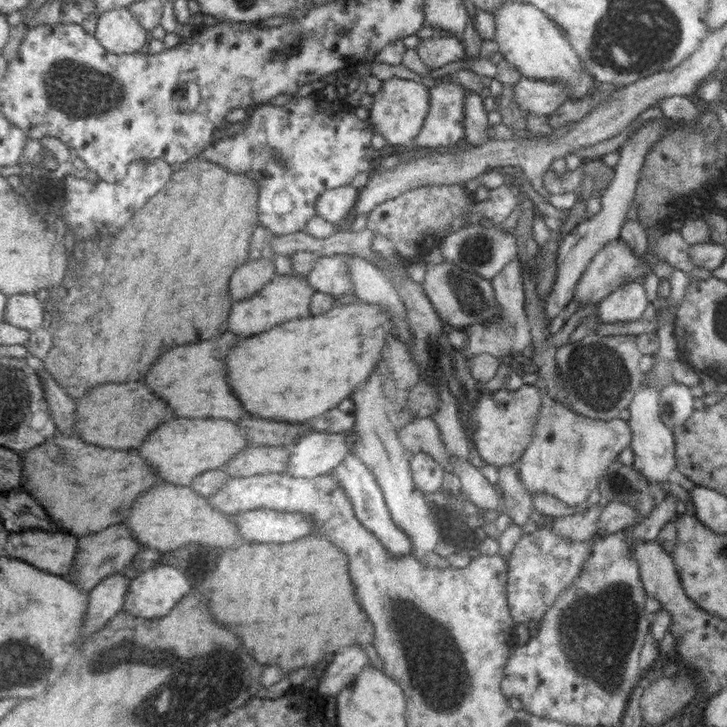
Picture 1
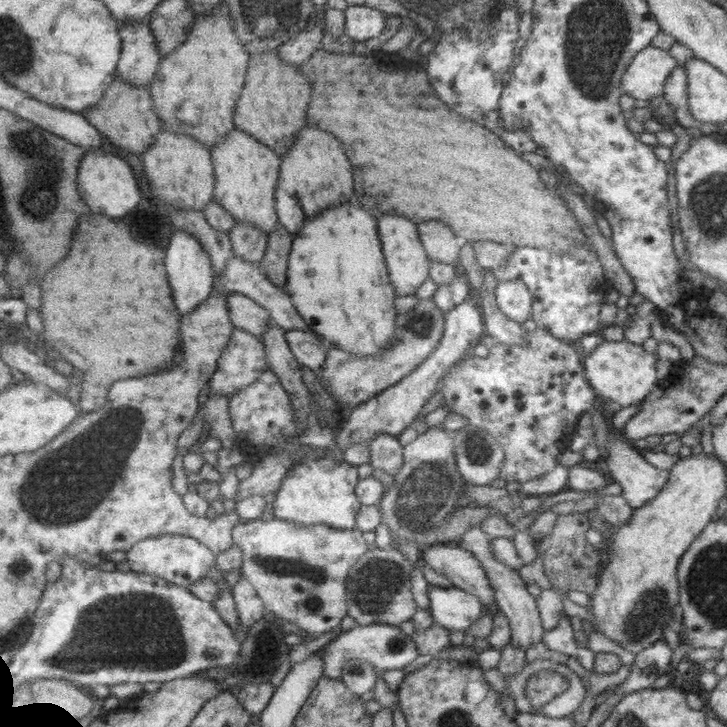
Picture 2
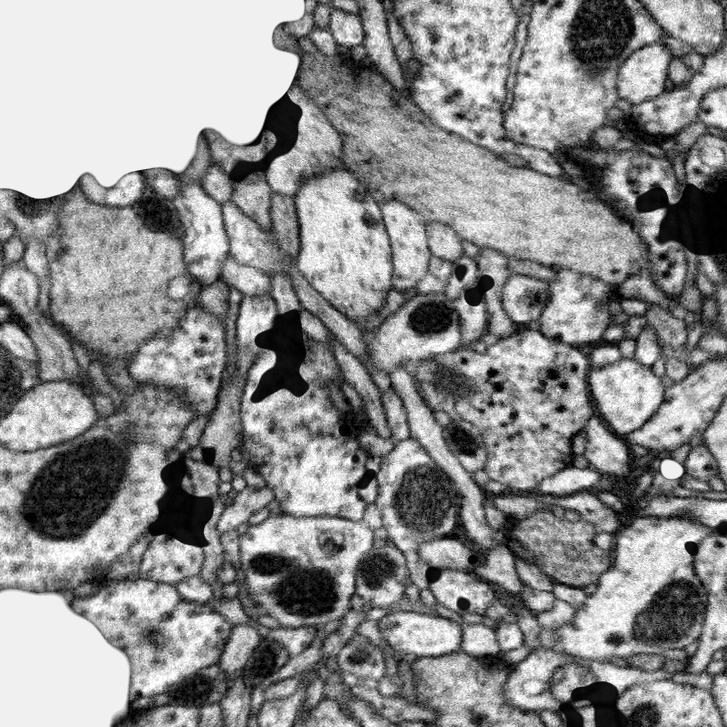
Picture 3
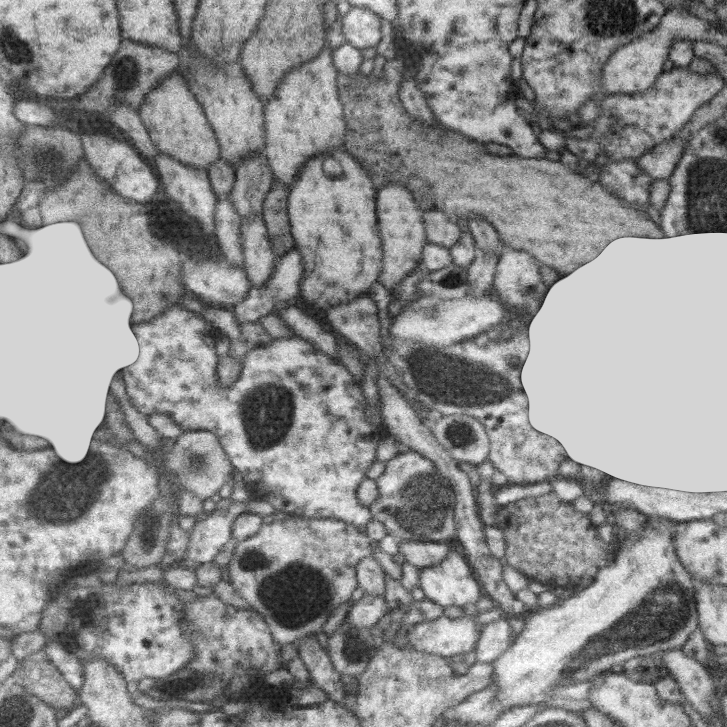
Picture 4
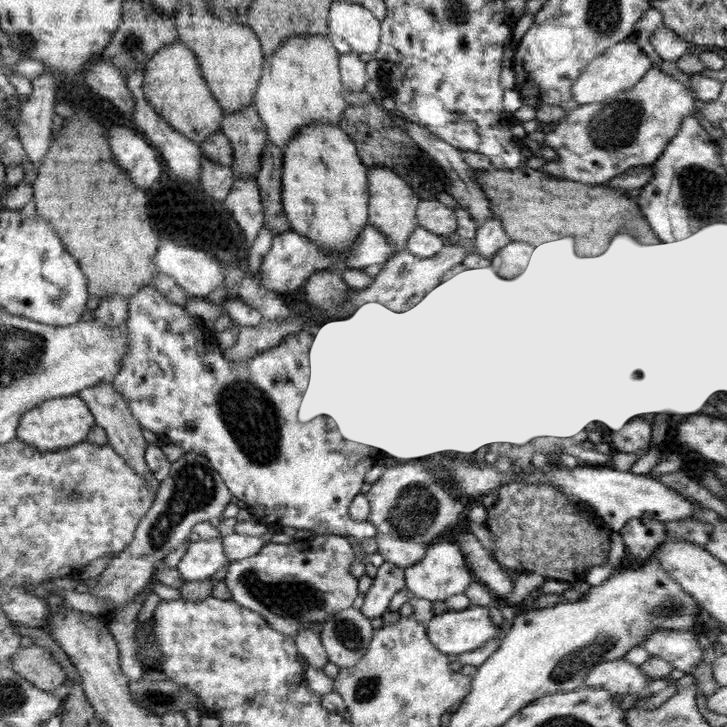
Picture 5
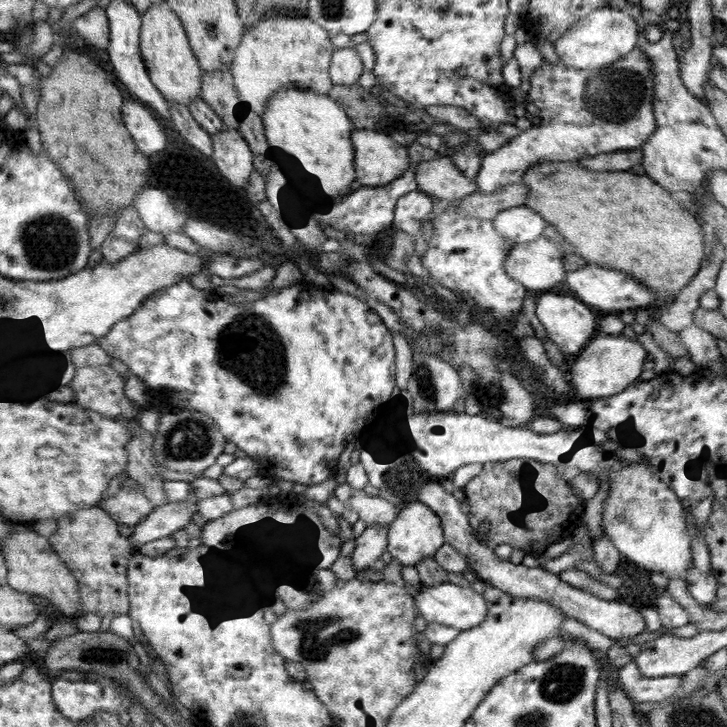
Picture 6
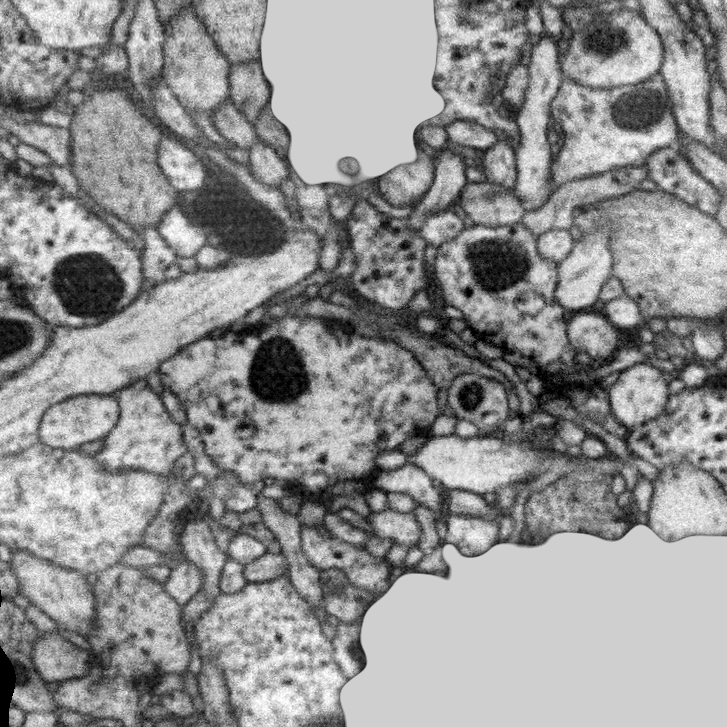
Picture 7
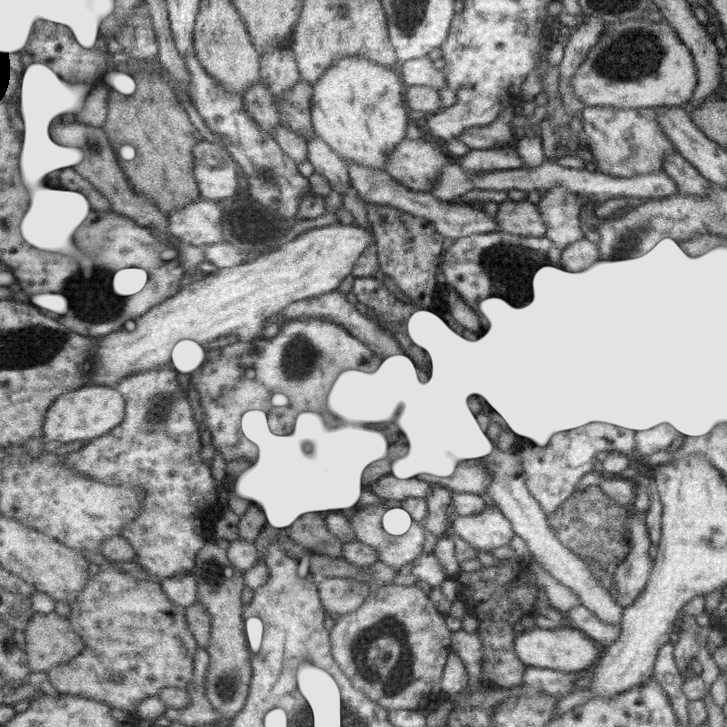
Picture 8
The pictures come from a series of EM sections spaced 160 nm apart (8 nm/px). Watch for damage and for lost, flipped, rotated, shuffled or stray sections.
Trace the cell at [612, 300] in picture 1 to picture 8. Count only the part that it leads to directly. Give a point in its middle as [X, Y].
[486, 530]

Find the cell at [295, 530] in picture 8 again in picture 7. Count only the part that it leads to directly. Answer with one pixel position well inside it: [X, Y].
[366, 571]

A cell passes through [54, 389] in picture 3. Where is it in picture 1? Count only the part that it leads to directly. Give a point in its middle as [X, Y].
[371, 711]

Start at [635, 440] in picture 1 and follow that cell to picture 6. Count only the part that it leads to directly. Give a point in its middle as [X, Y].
[459, 608]

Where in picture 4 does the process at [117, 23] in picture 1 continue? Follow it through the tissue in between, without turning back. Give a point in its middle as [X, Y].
[635, 67]

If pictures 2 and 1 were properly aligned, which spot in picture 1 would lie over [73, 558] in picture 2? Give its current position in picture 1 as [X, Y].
[514, 676]

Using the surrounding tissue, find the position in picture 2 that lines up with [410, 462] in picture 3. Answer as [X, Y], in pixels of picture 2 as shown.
[410, 465]

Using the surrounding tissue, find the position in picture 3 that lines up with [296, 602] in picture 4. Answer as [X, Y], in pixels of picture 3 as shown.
[297, 598]

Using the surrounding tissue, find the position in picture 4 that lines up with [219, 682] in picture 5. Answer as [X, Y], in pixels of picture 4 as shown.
[213, 678]

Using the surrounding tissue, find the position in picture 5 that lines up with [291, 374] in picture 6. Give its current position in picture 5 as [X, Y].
[280, 428]

